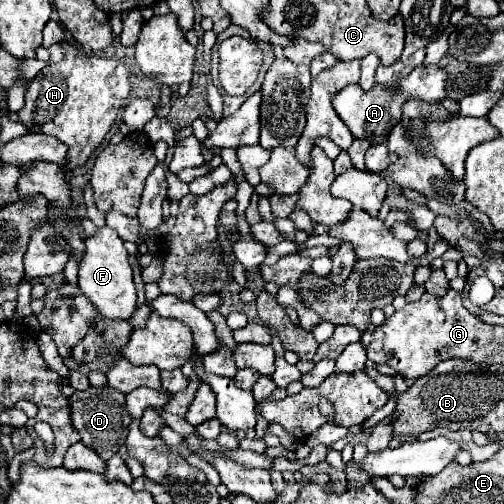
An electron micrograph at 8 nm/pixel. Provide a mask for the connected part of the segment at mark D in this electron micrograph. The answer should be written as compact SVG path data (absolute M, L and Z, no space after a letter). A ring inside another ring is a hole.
M91 386L85 392L75 392L71 396L71 416L73 416L75 430L79 430L81 442L91 450L95 450L103 460L109 460L111 456L115 456L119 446L125 444L127 430L131 424L131 416L125 406L125 394L109 386L103 386L103 388Z

